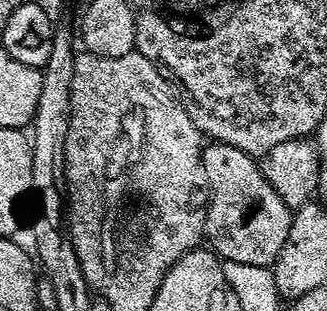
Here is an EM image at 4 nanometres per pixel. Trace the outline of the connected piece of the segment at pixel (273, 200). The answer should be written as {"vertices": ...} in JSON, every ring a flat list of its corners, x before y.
{"vertices":[[211,141,203,149,202,163,208,183,204,238,209,249,228,262,273,267,280,248,284,248,288,240,291,207,286,206,276,188,268,184,253,154]]}

